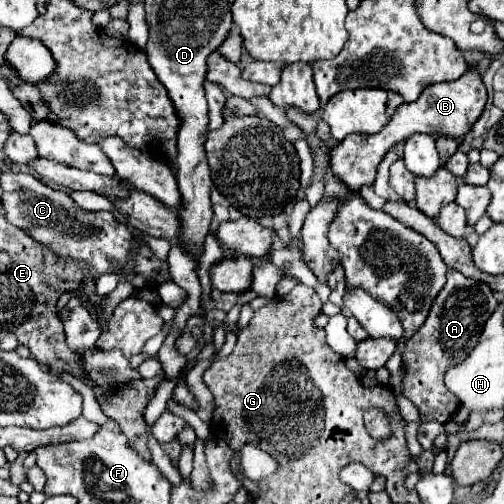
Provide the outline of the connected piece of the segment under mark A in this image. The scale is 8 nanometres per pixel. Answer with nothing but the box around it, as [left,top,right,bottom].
[404,268,496,422]

